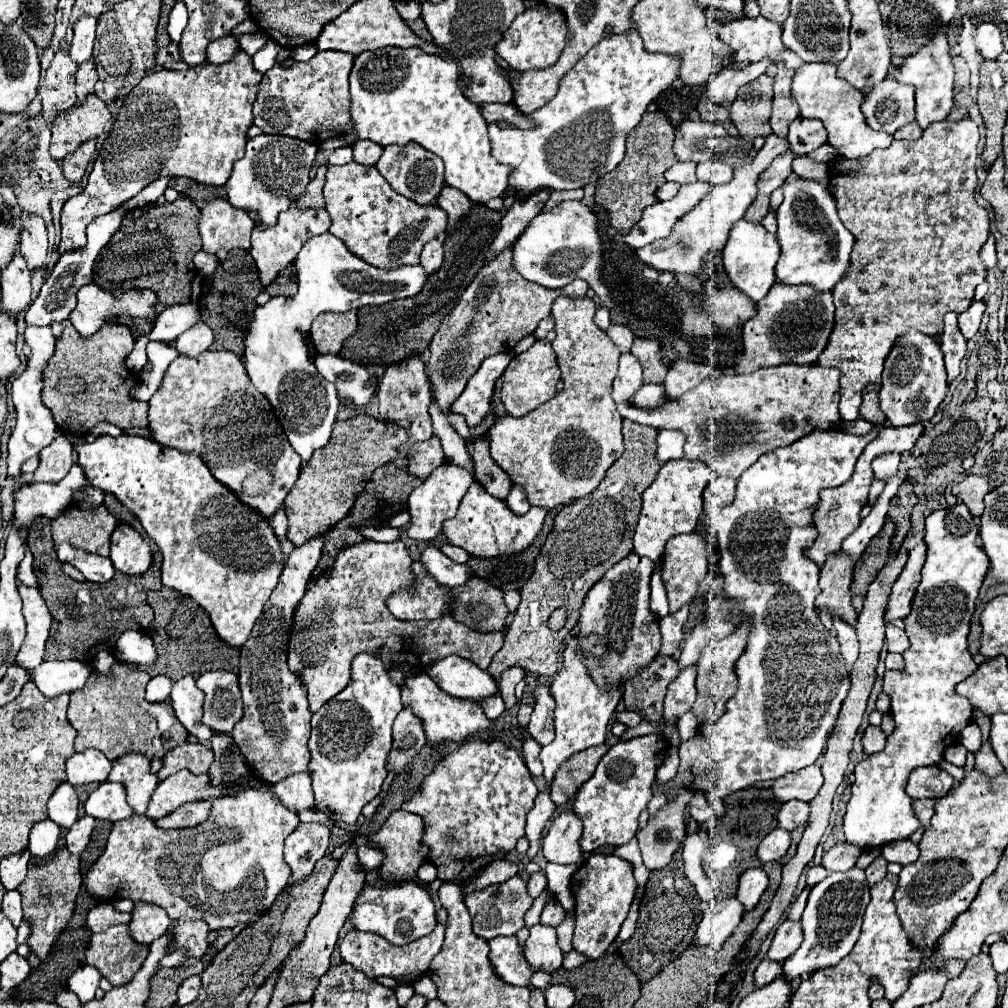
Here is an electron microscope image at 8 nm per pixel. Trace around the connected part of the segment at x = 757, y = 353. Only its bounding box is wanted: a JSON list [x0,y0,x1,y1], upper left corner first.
[734,284,834,372]

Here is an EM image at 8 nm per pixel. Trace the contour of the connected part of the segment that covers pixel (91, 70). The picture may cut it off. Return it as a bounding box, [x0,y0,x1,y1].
[76,62,98,104]

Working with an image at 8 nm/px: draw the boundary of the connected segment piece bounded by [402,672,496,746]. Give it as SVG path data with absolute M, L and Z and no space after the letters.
M424 672L416 674L416 676L408 676L404 680L404 684L402 684L402 704L406 708L410 708L422 720L426 740L428 740L430 746L440 746L444 742L464 742L466 738L470 738L478 732L486 732L496 724L496 720L490 720L484 714L484 710L478 702L468 700L468 698L450 696Z

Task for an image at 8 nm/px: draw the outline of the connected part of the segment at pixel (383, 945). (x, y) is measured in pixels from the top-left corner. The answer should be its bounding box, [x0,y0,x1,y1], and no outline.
[340,924,444,984]

